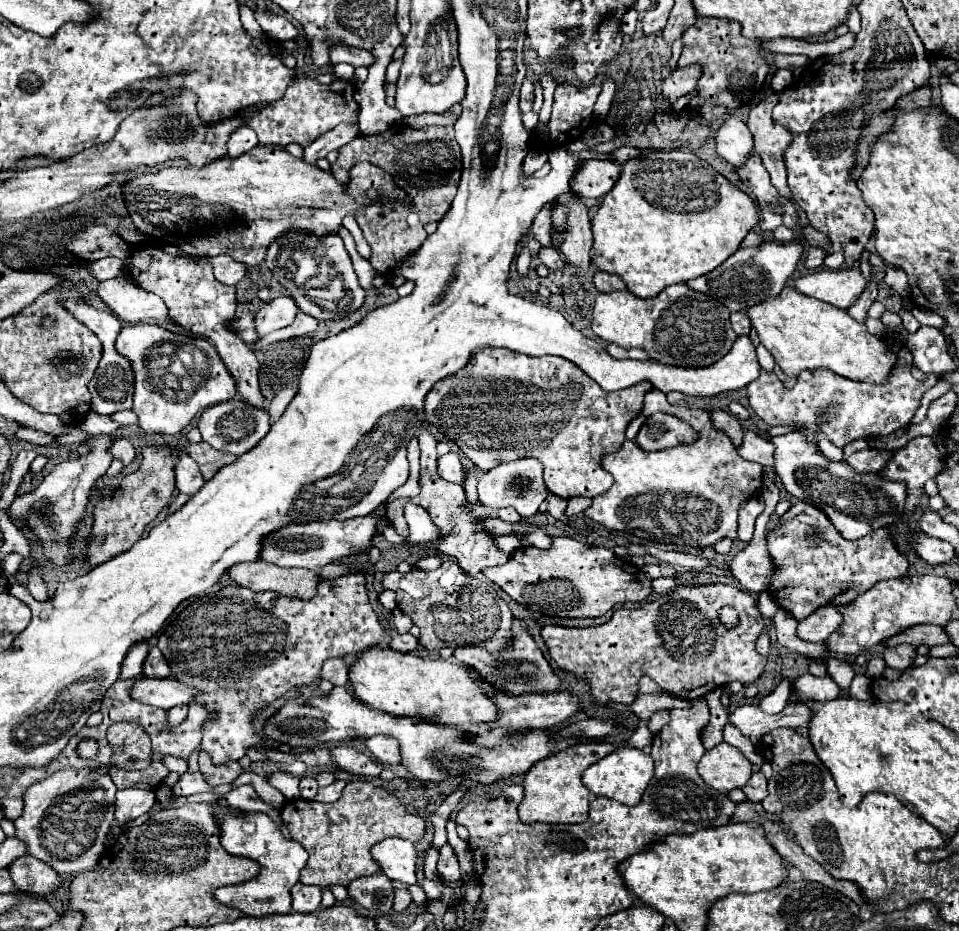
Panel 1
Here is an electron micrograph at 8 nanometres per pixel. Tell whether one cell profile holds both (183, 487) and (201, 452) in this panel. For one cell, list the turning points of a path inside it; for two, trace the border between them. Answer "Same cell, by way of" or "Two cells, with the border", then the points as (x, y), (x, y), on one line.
Two cells, with the border (185, 448), (186, 453), (191, 455), (192, 459), (198, 464), (200, 473), (205, 481)

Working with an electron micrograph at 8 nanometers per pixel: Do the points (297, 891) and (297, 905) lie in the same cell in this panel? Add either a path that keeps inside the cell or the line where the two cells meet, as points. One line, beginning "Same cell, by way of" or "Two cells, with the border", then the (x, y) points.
Same cell, by way of (299, 898)

